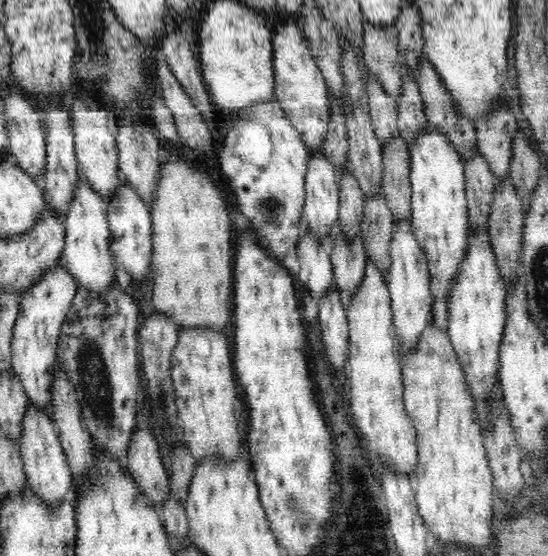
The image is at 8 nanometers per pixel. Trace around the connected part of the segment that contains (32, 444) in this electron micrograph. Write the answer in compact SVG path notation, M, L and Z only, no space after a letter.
M29 402L25 412L22 418L22 425L24 425L22 437L18 446L28 487L44 501L44 505L52 505L52 507L61 505L61 502L71 495L74 481L59 440L58 430L53 419L45 414L42 407L36 407L34 403Z

